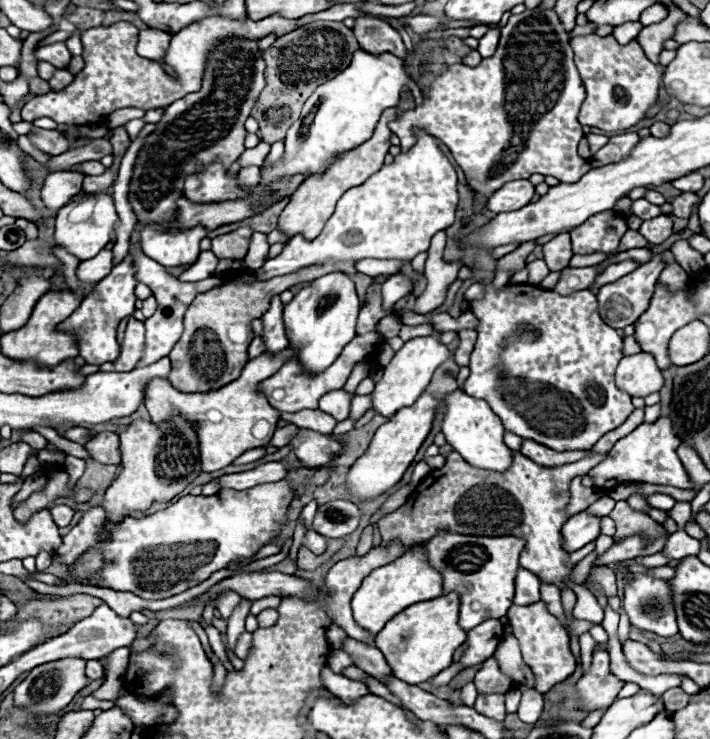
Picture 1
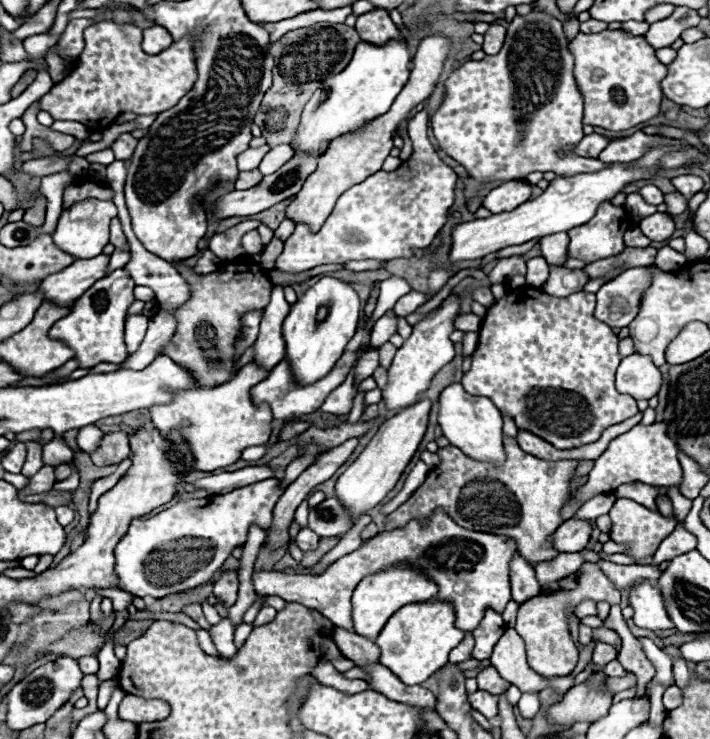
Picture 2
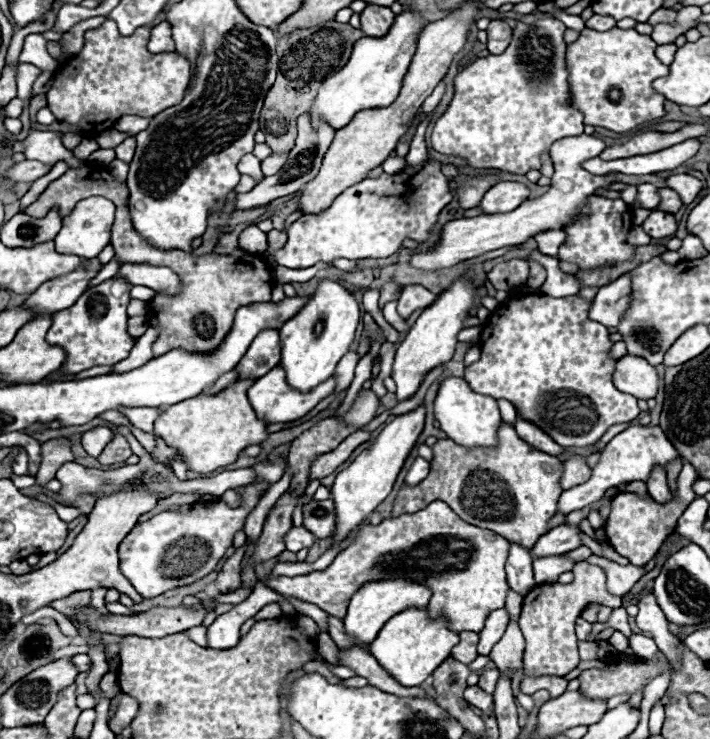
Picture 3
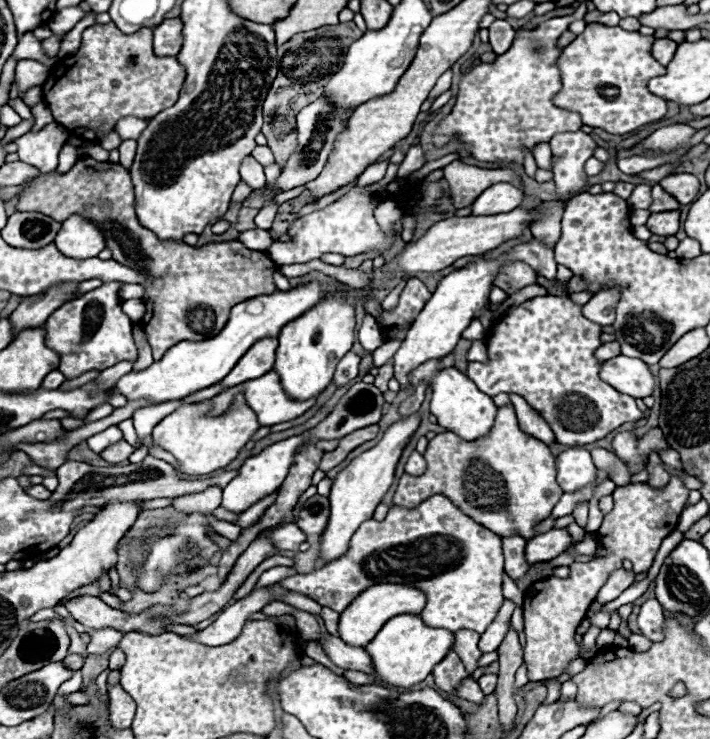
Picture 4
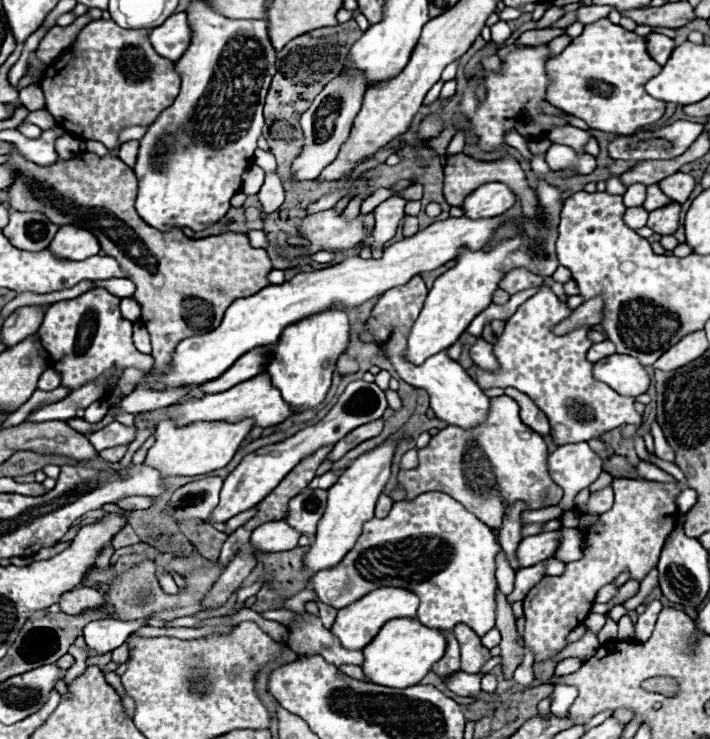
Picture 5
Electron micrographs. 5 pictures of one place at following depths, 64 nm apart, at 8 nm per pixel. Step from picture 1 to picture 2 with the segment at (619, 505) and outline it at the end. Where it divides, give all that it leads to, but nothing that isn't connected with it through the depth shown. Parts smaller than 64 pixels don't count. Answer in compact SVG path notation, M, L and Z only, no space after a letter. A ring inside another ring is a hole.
M618 498L610 510L612 534L614 542L626 542L628 556L646 558L652 556L658 544L672 534L676 526L676 518L666 518L662 514L650 512L634 500Z

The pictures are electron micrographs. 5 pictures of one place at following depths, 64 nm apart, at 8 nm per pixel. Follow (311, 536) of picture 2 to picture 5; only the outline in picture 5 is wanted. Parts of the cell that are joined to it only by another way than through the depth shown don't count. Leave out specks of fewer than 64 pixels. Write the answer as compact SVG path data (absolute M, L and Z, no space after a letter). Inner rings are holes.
M280 520L280 522L262 524L260 528L256 528L252 532L250 544L264 552L284 552L284 550L296 548L300 536L302 534L298 530L292 530L292 526L288 526L288 522Z

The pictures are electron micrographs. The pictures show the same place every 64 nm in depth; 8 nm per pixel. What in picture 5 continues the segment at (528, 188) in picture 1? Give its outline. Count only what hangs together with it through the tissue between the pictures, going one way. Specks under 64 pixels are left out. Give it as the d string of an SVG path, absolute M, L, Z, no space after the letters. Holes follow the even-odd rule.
M484 184L464 200L464 216L468 218L492 218L504 214L516 204L518 196L504 184Z

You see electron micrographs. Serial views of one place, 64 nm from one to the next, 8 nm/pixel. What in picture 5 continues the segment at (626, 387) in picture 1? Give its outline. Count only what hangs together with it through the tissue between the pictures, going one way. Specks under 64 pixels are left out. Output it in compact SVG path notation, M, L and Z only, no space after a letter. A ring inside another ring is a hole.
M612 354L602 358L594 364L594 378L608 384L622 396L640 396L646 394L650 388L650 376L646 374L644 366L624 354Z

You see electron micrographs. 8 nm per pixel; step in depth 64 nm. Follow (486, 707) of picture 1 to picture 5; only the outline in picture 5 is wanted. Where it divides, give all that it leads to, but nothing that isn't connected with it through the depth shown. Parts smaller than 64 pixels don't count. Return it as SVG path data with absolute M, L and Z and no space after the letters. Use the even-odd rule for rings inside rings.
M458 672L458 674L452 674L452 678L446 680L446 686L458 696L472 698L472 696L476 696L480 692L480 678L482 678L482 674Z

